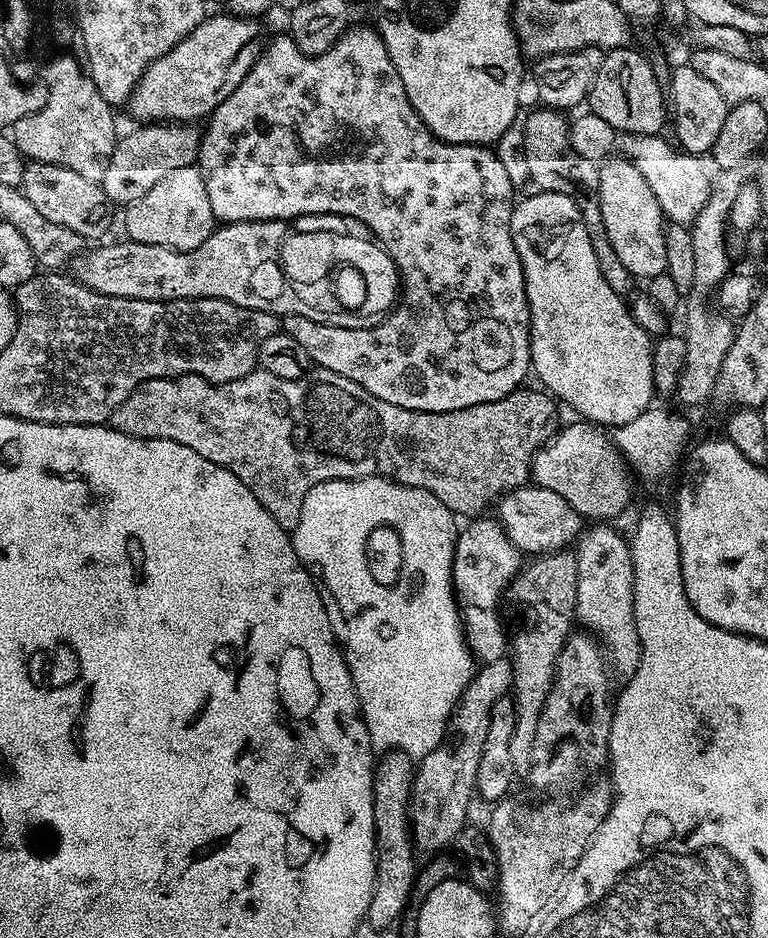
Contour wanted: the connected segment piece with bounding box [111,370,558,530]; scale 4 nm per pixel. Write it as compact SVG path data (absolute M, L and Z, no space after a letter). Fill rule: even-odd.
M257 370L225 384L212 384L204 376L186 374L142 382L118 406L111 423L122 434L173 440L198 450L202 458L234 473L285 530L295 528L302 502L314 485L327 480L361 480L377 473L397 484L425 488L453 514L472 518L483 513L487 504L495 505L501 496L525 487L532 475L532 457L555 437L557 401L547 391L539 391L531 392L524 386L506 398L462 410L419 412L382 402L358 382L323 370L305 374L299 380L283 380Z

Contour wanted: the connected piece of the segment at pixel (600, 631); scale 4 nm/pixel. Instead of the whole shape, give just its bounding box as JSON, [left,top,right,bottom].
[575,522,641,682]

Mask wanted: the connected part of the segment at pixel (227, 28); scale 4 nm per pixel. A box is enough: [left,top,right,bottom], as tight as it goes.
[126,14,260,122]

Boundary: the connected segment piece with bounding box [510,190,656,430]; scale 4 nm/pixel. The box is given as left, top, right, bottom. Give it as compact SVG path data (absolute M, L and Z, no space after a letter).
M536 190L533 193L513 207L510 218L514 250L518 250L518 258L522 262L526 298L530 306L531 371L534 376L536 372L537 378L545 384L541 385L561 405L569 404L580 415L577 417L608 430L626 426L626 422L638 418L638 414L654 404L653 337L648 337L647 330L628 313L625 297L612 289L606 278L602 278L590 234L576 201L561 192Z

